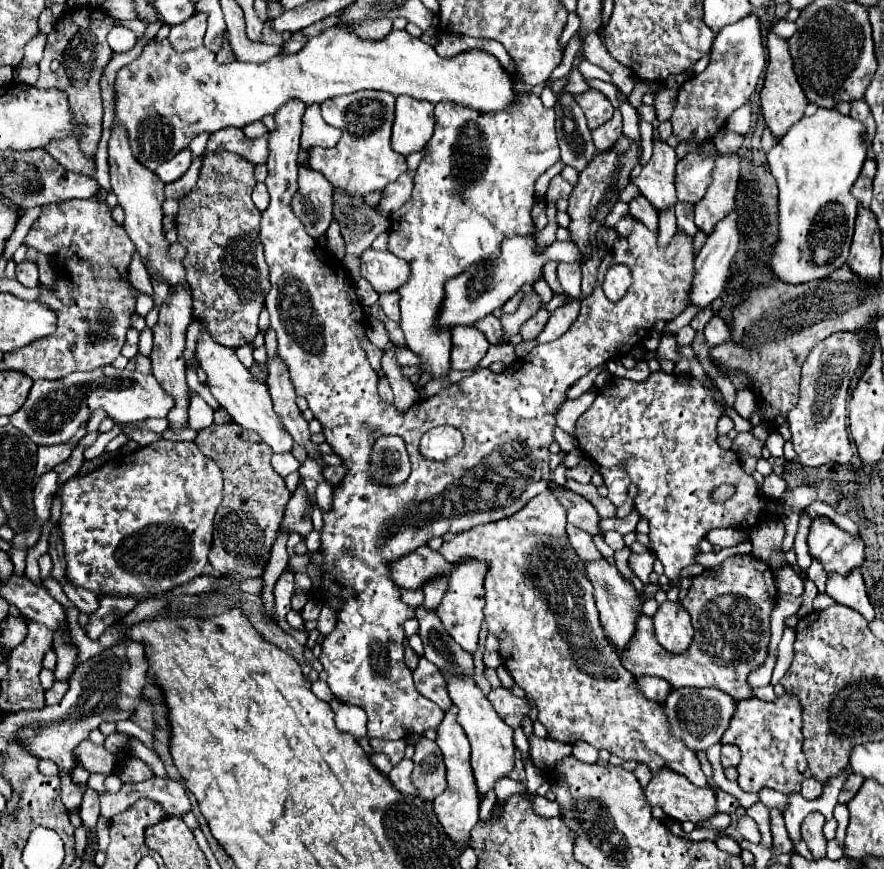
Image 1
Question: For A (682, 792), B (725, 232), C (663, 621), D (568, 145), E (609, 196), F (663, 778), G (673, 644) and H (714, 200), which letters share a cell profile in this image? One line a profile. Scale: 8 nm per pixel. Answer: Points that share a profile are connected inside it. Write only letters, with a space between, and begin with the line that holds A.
A F
B
C G
D
E
H

